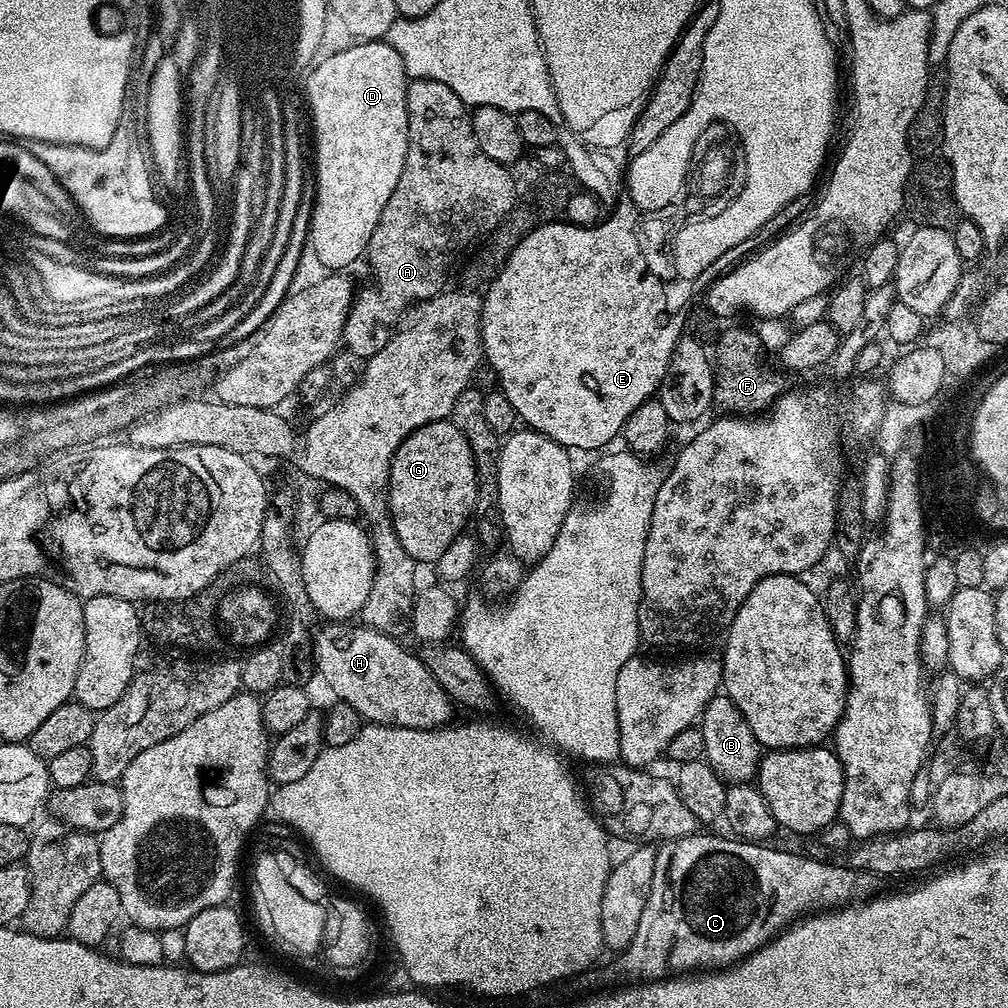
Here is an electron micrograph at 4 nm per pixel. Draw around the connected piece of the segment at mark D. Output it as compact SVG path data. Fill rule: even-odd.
M387 39L365 40L363 42L352 42L349 48L328 56L324 61L321 59L307 73L308 81L304 84L304 92L308 95L308 104L312 107L312 124L316 127L316 205L312 211L312 230L310 233L310 245L318 252L318 257L325 263L328 270L348 270L356 259L363 257L368 251L368 243L378 226L379 216L386 207L387 200L394 194L394 188L398 186L398 180L402 176L403 164L406 162L408 150L408 118L407 118L407 90L410 83L408 71L404 68L402 54L394 50Z

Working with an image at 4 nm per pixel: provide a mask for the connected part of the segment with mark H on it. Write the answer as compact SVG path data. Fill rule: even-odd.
M328 622L315 633L312 641L312 659L315 671L328 683L335 699L342 704L354 706L358 714L369 724L385 724L395 728L443 728L453 719L453 700L444 687L430 674L415 651L407 652L397 637L388 636L367 626L355 628L352 622Z

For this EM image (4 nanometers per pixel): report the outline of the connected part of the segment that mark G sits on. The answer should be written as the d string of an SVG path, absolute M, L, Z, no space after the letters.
M432 425L400 450L393 468L389 510L398 542L412 560L435 562L465 531L464 523L477 504L476 463L466 438L454 425Z

